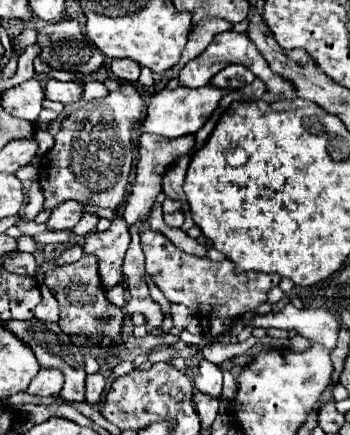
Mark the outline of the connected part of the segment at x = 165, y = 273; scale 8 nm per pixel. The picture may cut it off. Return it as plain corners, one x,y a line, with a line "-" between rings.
148,227
140,231
142,251
146,255
146,273
152,277
154,285
164,293
170,303
184,303
188,307
200,307
198,315
202,319
204,335
218,337
232,327
232,321
246,311
254,311
258,305
266,303
266,295
272,287
280,283
278,275
268,273
234,273
230,261
214,263
210,259
200,259
196,255
180,251
168,237

